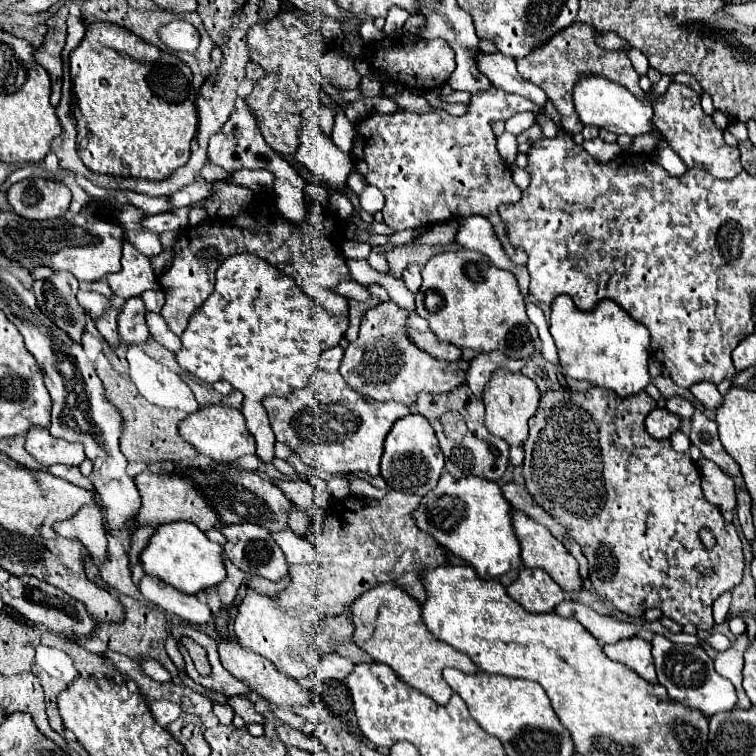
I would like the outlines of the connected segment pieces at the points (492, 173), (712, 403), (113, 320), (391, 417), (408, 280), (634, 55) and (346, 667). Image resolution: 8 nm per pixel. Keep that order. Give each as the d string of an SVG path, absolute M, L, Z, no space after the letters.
M497 87L473 95L469 111L463 117L455 117L445 111L423 115L407 111L391 115L371 111L359 125L355 123L357 133L349 155L365 181L383 193L383 221L393 231L439 223L461 215L483 215L493 223L509 259L523 267L527 263L527 255L511 247L503 221L497 215L499 203L515 203L523 193L513 183L511 169L501 159L497 151L497 137L491 129L495 119L509 119L523 111L539 115L543 107L525 97L509 95Z
M703 381L703 383L695 383L695 387L689 389L705 407L709 409L715 409L719 407L719 403L723 401L721 393L717 391L717 385L715 383L709 383L709 381Z
M107 311L107 315L103 315L103 319L95 321L95 327L103 335L103 339L109 343L111 349L119 347L119 331L117 331L117 315L115 315L115 311Z
M337 345L323 351L317 363L317 371L305 389L295 389L287 397L265 397L271 429L279 443L285 443L293 453L309 467L321 469L325 475L347 475L363 471L367 475L379 475L379 459L383 453L383 441L391 425L409 415L411 409L401 403L379 403L353 391L339 373L343 349Z
M409 265L403 271L403 281L405 281L405 285L407 285L409 291L417 293L419 287L421 287L421 269L419 269L419 265Z
M637 49L629 51L629 59L633 61L633 67L639 75L647 74L650 66L647 57Z
M323 653L319 655L319 663L317 663L317 669L315 673L307 675L305 681L309 681L311 685L307 687L313 687L313 685L319 685L321 681L327 681L327 679L337 679L337 681L343 681L345 675L349 675L353 669L353 663L337 653Z

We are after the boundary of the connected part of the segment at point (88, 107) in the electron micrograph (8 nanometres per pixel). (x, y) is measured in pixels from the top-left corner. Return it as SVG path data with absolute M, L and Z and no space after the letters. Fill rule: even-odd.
M91 23L79 47L69 55L69 71L73 77L73 93L77 97L77 143L81 161L95 173L115 177L165 179L189 159L189 143L197 131L195 91L191 85L191 69L175 55L167 55L151 47L131 31L113 23Z

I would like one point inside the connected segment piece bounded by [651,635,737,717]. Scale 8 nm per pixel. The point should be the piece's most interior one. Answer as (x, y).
(686, 671)

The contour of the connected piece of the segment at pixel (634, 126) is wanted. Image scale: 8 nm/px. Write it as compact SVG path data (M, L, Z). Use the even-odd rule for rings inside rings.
M583 73L579 77L579 81L573 87L573 101L575 101L575 109L581 117L581 121L585 125L595 125L595 127L605 127L617 135L643 135L653 127L653 107L651 107L651 95L661 95L663 91L667 91L667 87L671 85L673 77L663 75L659 83L655 83L651 87L651 93L647 93L645 101L635 99L627 89L623 89L623 85L617 85L613 81L609 81L603 75L589 75Z

